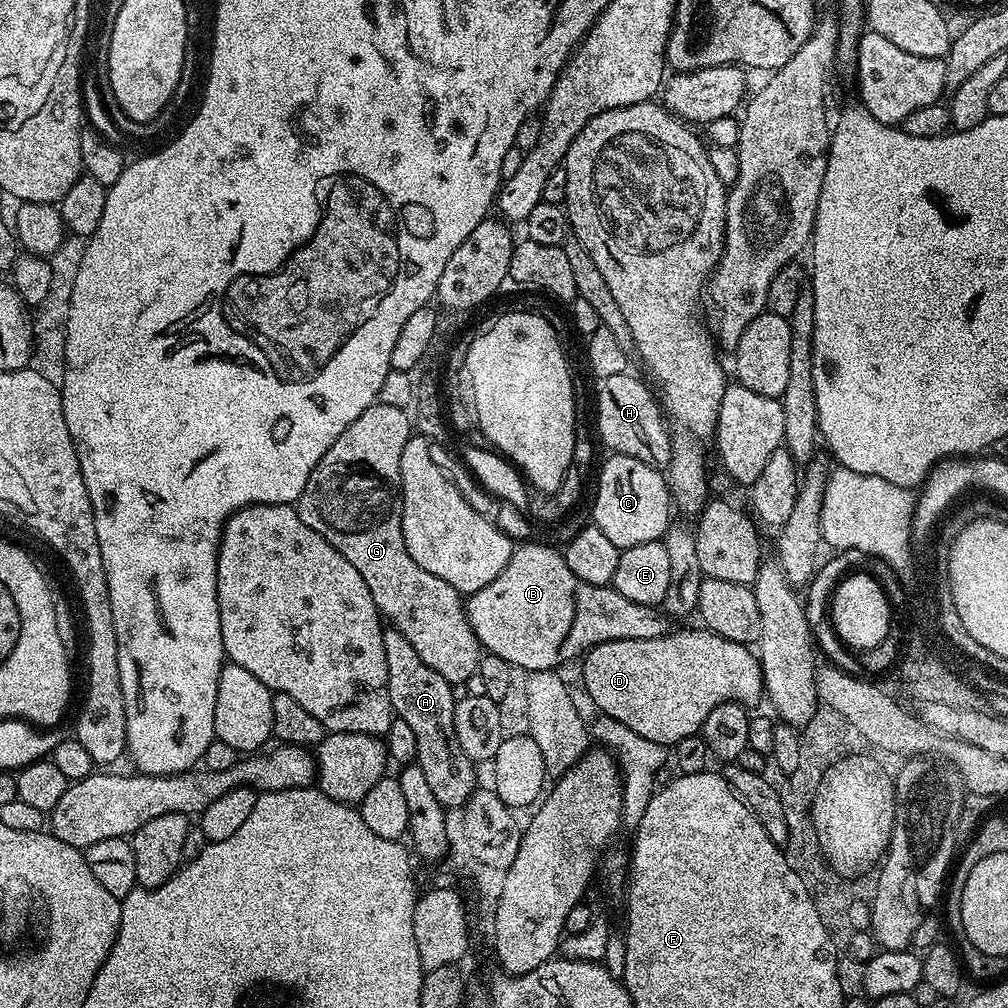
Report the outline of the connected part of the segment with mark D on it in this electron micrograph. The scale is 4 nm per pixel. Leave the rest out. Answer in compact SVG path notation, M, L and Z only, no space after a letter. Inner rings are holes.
M695 626L689 632L669 631L667 634L658 638L634 638L633 640L615 640L614 642L602 642L589 648L583 657L584 676L586 689L590 692L591 703L597 705L599 711L622 722L623 726L628 726L635 734L640 734L643 738L648 738L652 742L658 742L667 746L675 746L682 738L697 735L703 729L706 722L706 714L710 714L710 710L714 710L714 706L725 704L728 700L734 700L737 704L752 706L759 696L765 695L764 687L764 671L760 668L759 655L749 645L739 644L738 642L730 642L726 638L722 638L718 634L709 632L703 627Z

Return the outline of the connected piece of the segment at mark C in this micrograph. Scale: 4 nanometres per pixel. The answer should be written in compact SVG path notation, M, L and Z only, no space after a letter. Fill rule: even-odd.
M619 454L609 457L600 468L600 481L592 500L591 523L621 550L642 546L642 542L663 541L674 513L665 473L646 462L638 462L638 458Z

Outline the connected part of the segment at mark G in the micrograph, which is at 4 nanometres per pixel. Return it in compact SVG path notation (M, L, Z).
M379 402L371 404L365 412L358 414L358 418L354 418L354 422L350 422L350 426L346 426L346 430L342 430L338 442L334 442L334 446L330 446L330 450L326 450L326 454L322 454L318 466L314 466L314 470L310 474L310 482L306 482L306 490L302 490L294 507L300 513L302 522L306 522L306 526L310 526L310 530L322 534L322 538L326 538L326 542L330 542L330 546L334 546L334 550L338 550L338 554L342 554L342 558L346 558L346 562L350 562L350 566L354 566L354 570L358 570L358 574L362 574L362 578L366 578L366 586L370 586L370 590L376 594L376 605L381 617L399 628L403 636L410 638L410 646L414 646L414 650L418 650L418 658L422 658L422 662L426 662L426 666L430 666L430 670L438 670L438 674L442 674L442 678L446 678L449 684L459 686L459 684L466 683L471 676L473 679L477 675L482 649L468 621L466 600L462 593L454 590L454 586L450 586L450 582L442 582L442 578L430 574L430 570L422 570L422 566L418 566L418 562L414 562L414 558L410 558L410 550L406 550L406 538L402 534L400 467L402 466L402 450L413 434L414 424L405 409L398 406L386 406Z

